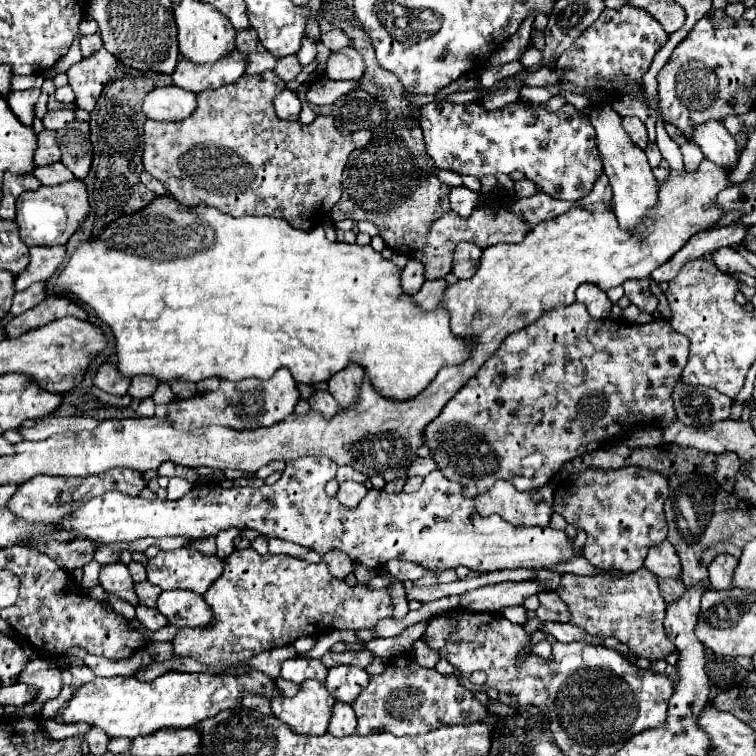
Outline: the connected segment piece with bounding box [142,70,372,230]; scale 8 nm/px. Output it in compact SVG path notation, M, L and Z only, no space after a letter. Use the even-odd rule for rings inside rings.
M266 70L264 74L258 74L258 76L248 76L244 74L240 80L232 82L232 84L226 84L226 86L220 86L216 90L206 90L206 92L200 92L198 94L198 108L196 112L182 120L182 122L156 122L156 120L148 120L144 124L144 168L146 172L150 172L156 180L160 180L172 198L176 198L182 206L186 208L194 208L198 204L206 204L206 206L214 206L218 208L222 214L228 214L228 216L274 216L274 218L284 218L288 220L290 226L298 228L298 230L314 230L318 226L322 226L322 222L330 216L330 210L332 206L340 200L342 196L342 170L348 162L348 156L352 150L356 148L362 148L370 142L372 138L372 132L370 130L358 130L358 132L352 132L352 134L342 134L336 126L334 126L334 118L332 116L316 116L316 120L310 124L310 126L304 126L302 122L286 122L286 120L280 120L274 112L274 98L286 88L286 82L280 80L274 72Z

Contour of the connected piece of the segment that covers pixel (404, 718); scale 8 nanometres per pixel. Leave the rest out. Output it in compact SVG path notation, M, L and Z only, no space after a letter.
M408 656L394 658L382 674L370 676L370 684L350 706L358 716L356 734L360 736L374 732L390 732L394 736L426 734L448 724L482 722L488 714L474 694L458 684L456 676L442 676L434 668L422 668Z

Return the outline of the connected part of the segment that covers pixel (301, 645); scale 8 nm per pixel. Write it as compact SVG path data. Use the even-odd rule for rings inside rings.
M304 636L304 638L298 638L292 646L294 646L294 650L296 650L296 654L298 656L302 656L302 654L306 654L306 652L310 652L314 646L316 646L316 638L314 636Z

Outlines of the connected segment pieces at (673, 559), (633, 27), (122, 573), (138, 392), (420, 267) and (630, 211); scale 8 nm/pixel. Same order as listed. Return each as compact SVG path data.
M668 540L658 544L656 548L650 548L644 566L660 578L680 578L682 572L680 558L676 556L676 550L672 548L672 544L668 544Z
M628 4L618 10L606 8L600 14L600 20L596 20L596 24L592 24L592 28L588 28L588 32L584 32L584 36L560 56L556 62L558 80L582 88L604 88L608 94L638 94L638 98L644 100L642 76L666 38L668 34L642 8Z
M124 564L102 566L102 570L100 570L100 586L110 594L120 596L128 604L138 606L138 596L134 592L134 580L132 580L132 576L130 576L130 572L128 572L128 568Z
M136 376L136 378L132 378L132 386L130 386L128 394L132 398L142 400L142 398L152 396L154 390L158 388L158 384L160 384L160 380L156 380L154 376Z
M408 260L406 268L402 270L402 290L406 294L416 294L424 284L424 264L420 260Z
M596 106L590 114L590 122L596 128L600 158L604 162L604 172L608 174L612 184L612 192L614 192L612 200L614 200L614 212L618 216L618 222L624 228L636 232L640 226L640 220L646 216L650 206L656 204L658 182L652 174L652 168L646 160L644 150L640 150L622 128L622 116L618 116L610 106Z

